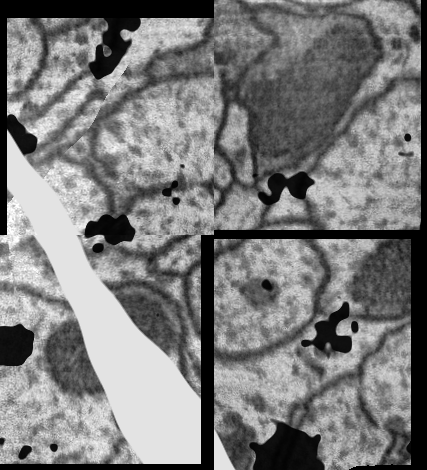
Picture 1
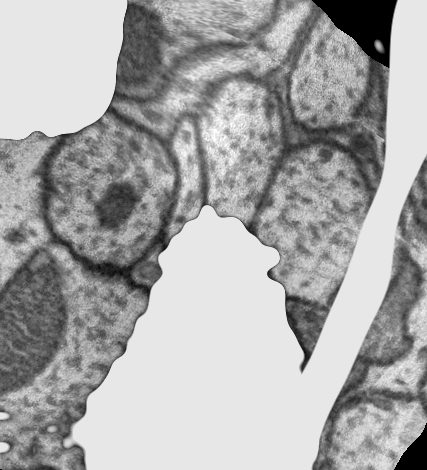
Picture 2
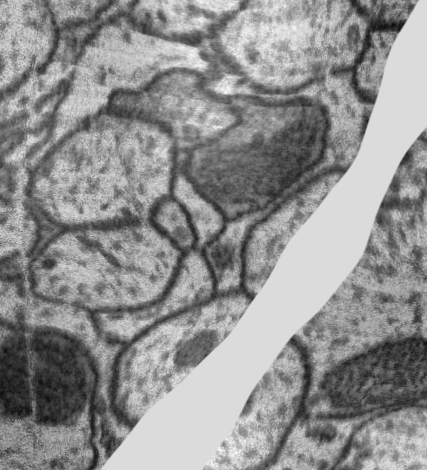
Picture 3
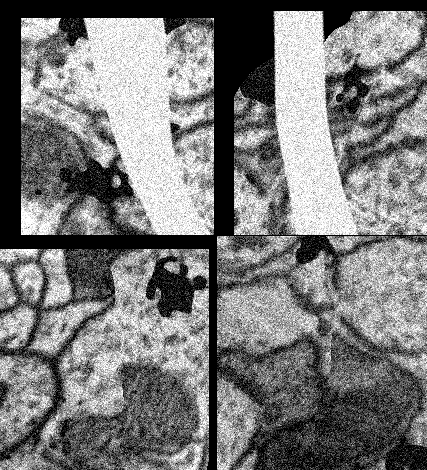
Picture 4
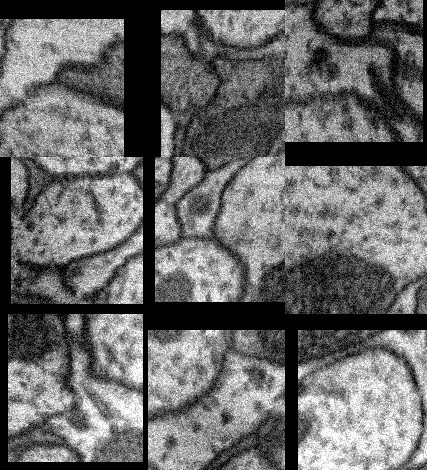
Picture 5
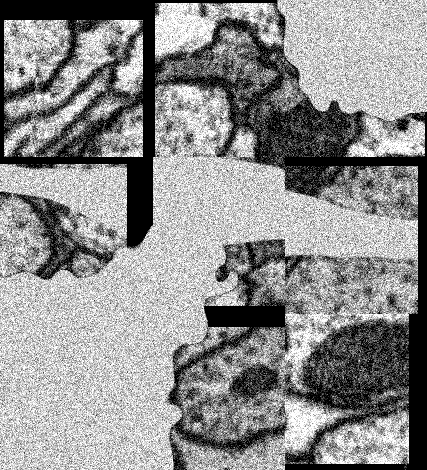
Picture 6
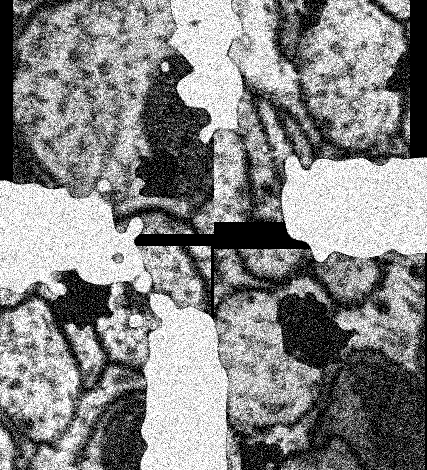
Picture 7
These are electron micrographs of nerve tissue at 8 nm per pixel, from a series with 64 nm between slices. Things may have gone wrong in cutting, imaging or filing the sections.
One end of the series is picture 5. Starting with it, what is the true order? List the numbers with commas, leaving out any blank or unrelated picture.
5, 3, 4, 7, 2, 6, 1

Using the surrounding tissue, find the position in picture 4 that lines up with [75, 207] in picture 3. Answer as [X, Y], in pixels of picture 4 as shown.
[365, 217]

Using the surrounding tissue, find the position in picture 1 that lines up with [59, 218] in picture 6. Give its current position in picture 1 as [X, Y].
[104, 171]

